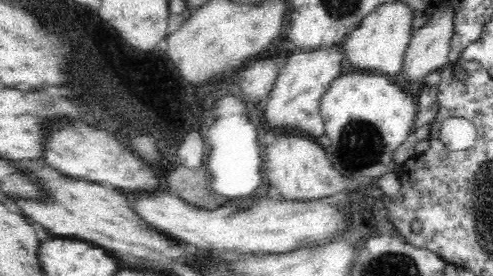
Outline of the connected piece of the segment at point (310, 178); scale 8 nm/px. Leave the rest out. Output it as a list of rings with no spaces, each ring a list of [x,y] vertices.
[[[281,129],[277,139],[265,149],[265,177],[281,199],[323,199],[341,191],[357,191],[361,184],[337,174],[327,158],[328,152],[317,139],[295,129]]]

